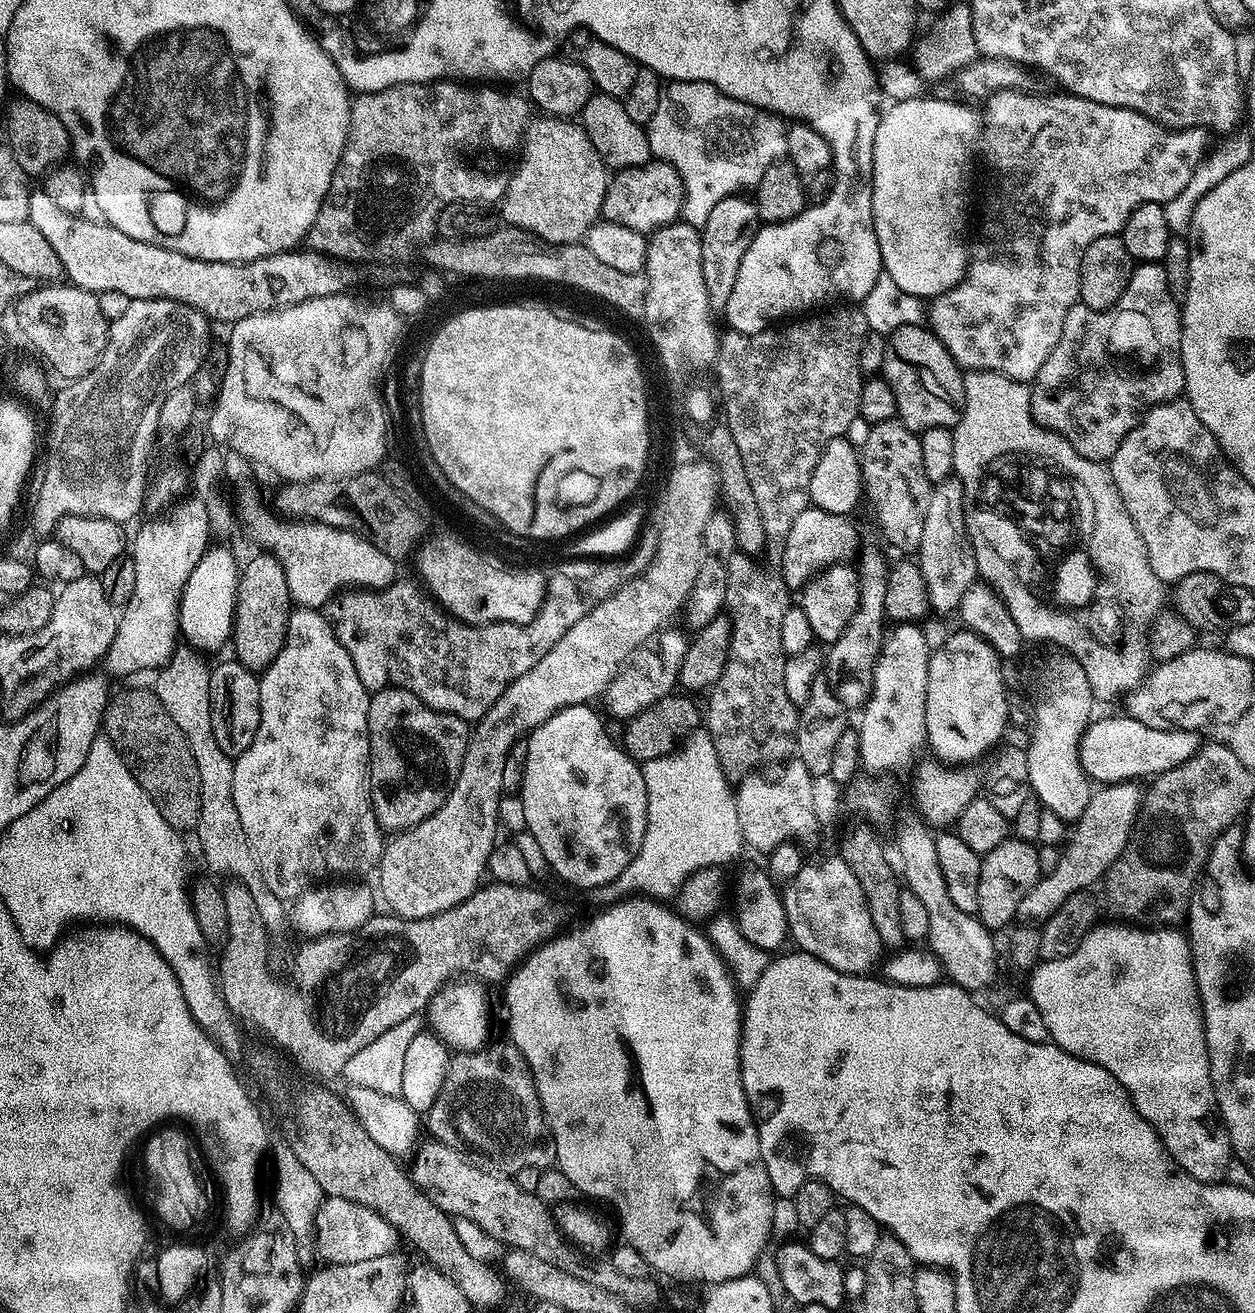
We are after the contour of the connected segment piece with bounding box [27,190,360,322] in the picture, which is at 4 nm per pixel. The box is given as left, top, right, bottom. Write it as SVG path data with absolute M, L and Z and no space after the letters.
M45 190L28 193L28 223L33 224L50 242L67 283L97 294L118 290L131 300L166 298L194 306L209 321L235 322L250 314L273 312L276 308L294 306L310 298L338 296L349 291L360 280L355 267L331 260L311 250L279 252L273 256L249 260L243 264L210 262L166 250L150 242L138 242L130 234L122 234L113 224L98 225L66 214Z

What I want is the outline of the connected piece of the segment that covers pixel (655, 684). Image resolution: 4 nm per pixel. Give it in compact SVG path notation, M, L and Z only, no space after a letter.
M665 627L646 642L642 642L642 646L638 646L638 650L630 654L628 661L621 666L604 692L602 703L612 715L622 719L622 722L627 722L642 710L654 706L654 702L673 695L680 679L682 658L686 658L689 637L683 636L678 629L672 627Z

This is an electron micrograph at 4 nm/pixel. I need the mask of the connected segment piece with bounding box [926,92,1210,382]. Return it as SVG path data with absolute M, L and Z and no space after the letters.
M999 92L993 96L989 96L986 103L982 108L982 118L986 123L986 144L992 147L992 156L996 159L996 168L1004 175L1004 181L1001 182L1000 188L1000 205L992 212L992 221L984 228L984 237L975 245L974 243L970 248L970 263L967 272L964 273L964 279L960 283L956 284L948 292L943 292L941 296L935 297L931 301L932 310L927 311L927 319L931 320L930 328L935 332L939 340L944 343L946 350L964 370L979 370L982 372L1001 372L1003 376L1008 376L1012 380L1018 380L1021 382L1031 382L1036 379L1038 370L1042 370L1042 362L1046 362L1046 358L1050 358L1050 350L1054 350L1054 346L1058 346L1058 338L1062 338L1062 326L1066 322L1066 314L1070 311L1074 305L1076 305L1080 298L1080 271L1082 270L1082 254L1086 250L1086 246L1090 246L1090 242L1095 242L1097 238L1103 236L1115 236L1123 233L1126 226L1126 218L1130 218L1130 214L1138 206L1142 206L1146 202L1154 202L1155 204L1164 205L1168 200L1174 198L1176 194L1182 192L1185 189L1186 184L1190 180L1190 176L1194 174L1194 170L1204 159L1206 153L1209 151L1210 144L1208 144L1209 133L1202 128L1181 128L1179 130L1175 128L1167 128L1163 124L1152 120L1148 116L1138 114L1134 110L1129 108L1115 108L1109 104L1103 104L1102 102L1094 102L1093 100L1087 100L1081 96L1073 96L1071 94L1062 94L1064 96L1052 96L1053 94L1033 94L1030 92Z

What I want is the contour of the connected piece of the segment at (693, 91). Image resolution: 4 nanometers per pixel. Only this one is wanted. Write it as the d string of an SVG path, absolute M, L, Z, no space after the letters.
M681 80L667 85L666 99L658 106L657 112L646 125L648 141L653 157L665 160L682 178L684 187L684 205L680 211L683 223L702 229L706 226L706 218L710 218L710 210L722 202L722 198L733 195L739 184L755 189L756 183L766 174L766 166L776 160L785 159L786 124L774 112L765 112L753 108L751 104L743 104L726 94L722 94L713 84L701 80Z

